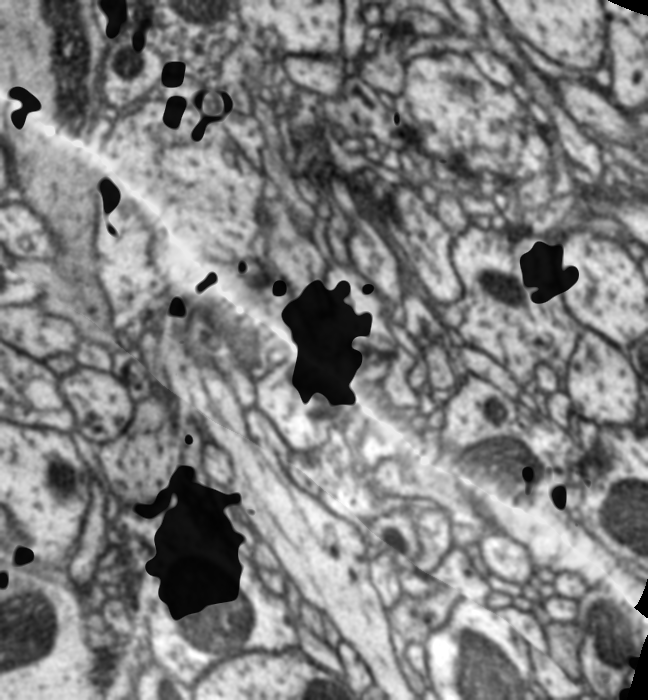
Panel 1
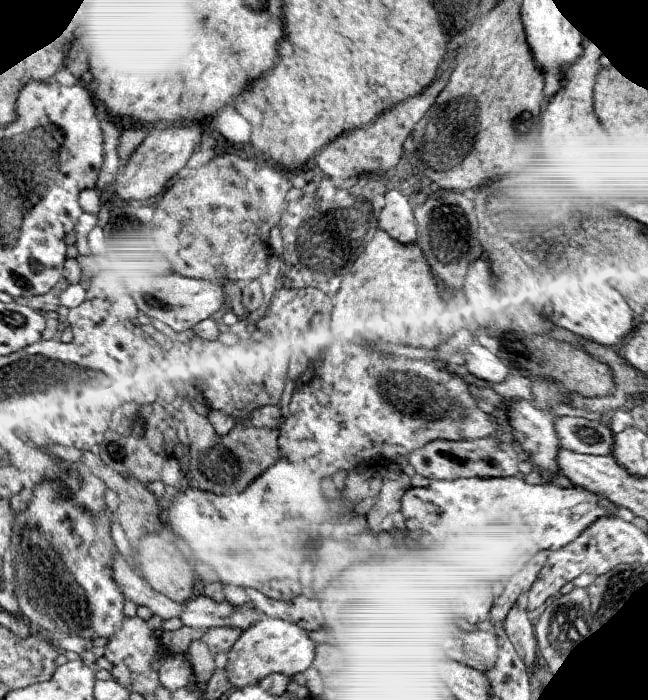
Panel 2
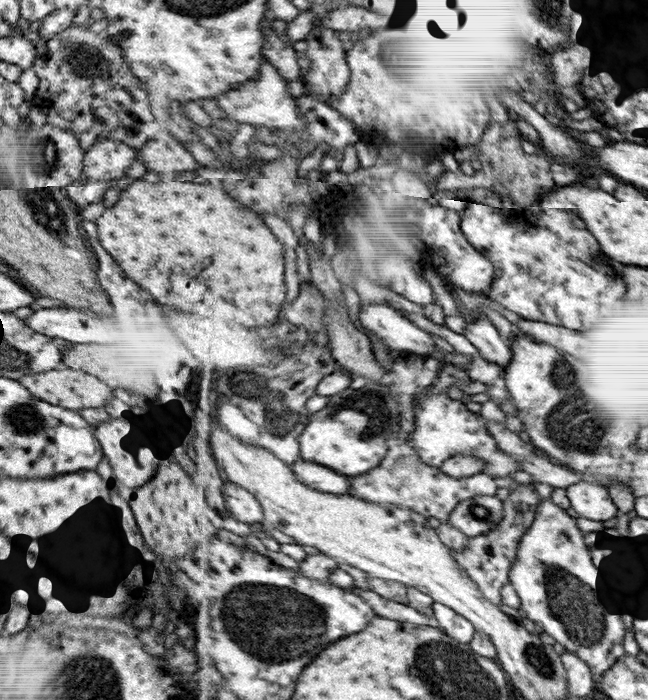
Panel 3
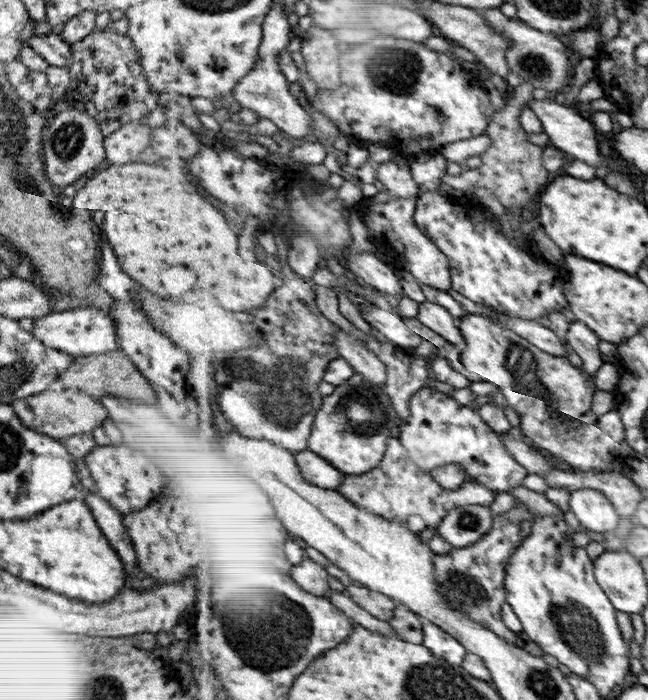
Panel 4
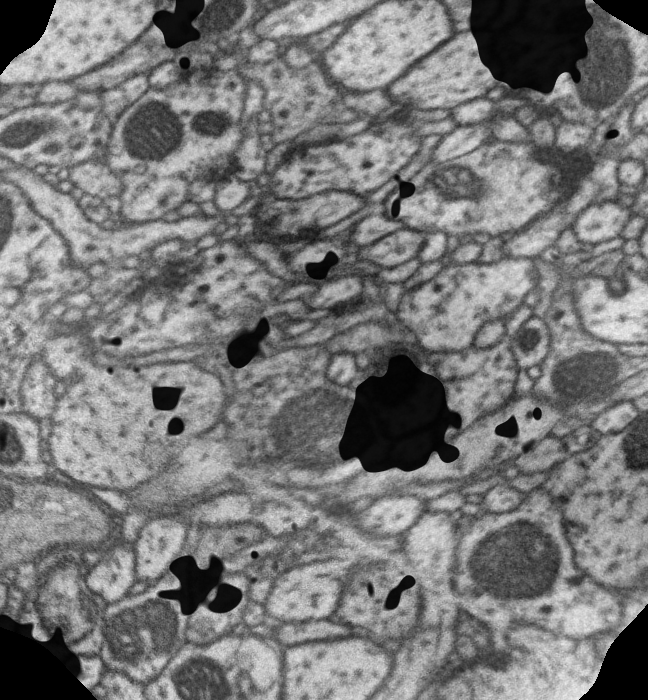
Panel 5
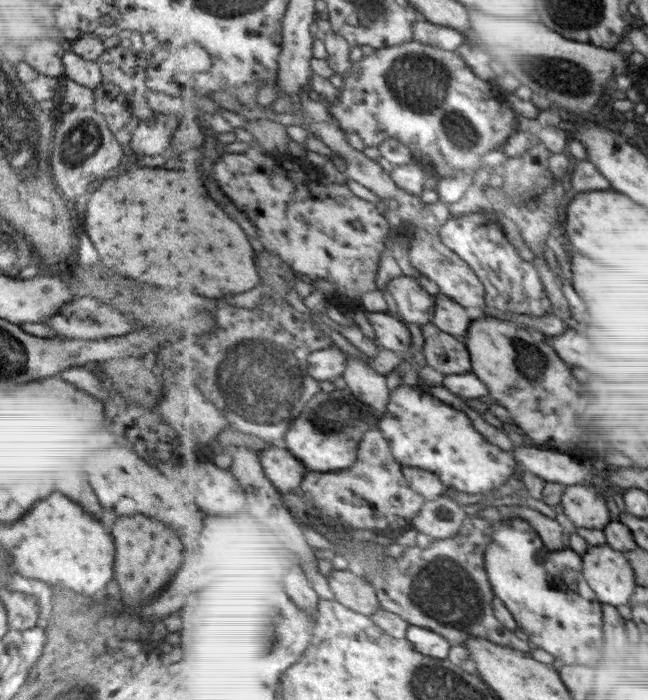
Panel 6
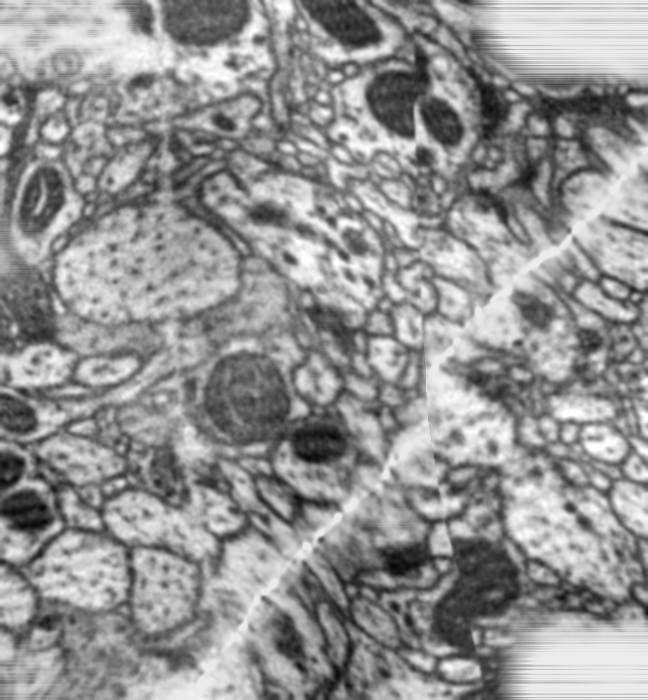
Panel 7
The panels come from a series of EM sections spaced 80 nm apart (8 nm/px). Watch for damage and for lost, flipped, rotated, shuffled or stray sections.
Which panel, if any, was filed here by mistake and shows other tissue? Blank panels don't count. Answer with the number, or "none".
2

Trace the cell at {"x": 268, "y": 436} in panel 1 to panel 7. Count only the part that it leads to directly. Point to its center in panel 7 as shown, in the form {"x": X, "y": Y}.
{"x": 272, "y": 492}

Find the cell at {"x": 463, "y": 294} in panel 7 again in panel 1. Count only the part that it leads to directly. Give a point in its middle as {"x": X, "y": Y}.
{"x": 441, "y": 377}

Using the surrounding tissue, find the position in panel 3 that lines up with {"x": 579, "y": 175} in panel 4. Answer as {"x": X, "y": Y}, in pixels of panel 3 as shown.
{"x": 586, "y": 188}

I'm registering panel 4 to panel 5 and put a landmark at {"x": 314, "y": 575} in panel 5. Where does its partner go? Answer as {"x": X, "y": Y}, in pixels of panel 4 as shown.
{"x": 153, "y": 477}

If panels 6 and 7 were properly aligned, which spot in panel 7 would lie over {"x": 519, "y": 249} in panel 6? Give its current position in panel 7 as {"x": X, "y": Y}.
{"x": 514, "y": 226}

